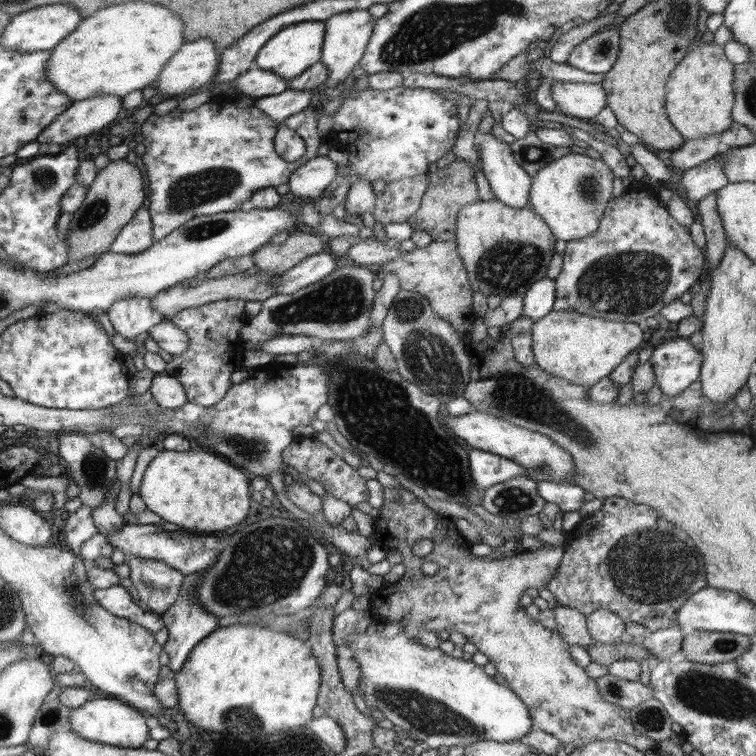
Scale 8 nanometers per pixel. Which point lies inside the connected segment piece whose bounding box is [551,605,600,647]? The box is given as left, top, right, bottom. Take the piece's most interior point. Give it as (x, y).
(570, 623)

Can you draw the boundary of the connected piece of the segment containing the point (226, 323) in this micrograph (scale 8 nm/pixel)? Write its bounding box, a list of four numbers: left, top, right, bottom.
[165,299,246,407]

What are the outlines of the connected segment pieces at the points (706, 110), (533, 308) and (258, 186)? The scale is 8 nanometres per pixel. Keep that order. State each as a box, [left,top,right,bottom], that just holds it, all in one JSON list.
[[666,41,734,140],[523,277,555,322],[139,98,320,242]]

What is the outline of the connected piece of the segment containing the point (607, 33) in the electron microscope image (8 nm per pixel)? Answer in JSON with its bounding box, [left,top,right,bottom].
[567,28,619,74]

